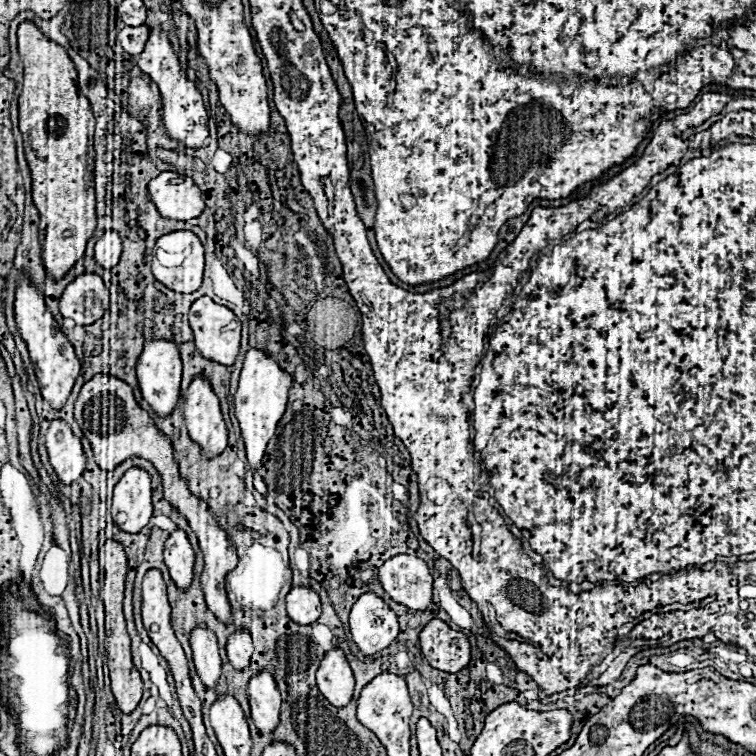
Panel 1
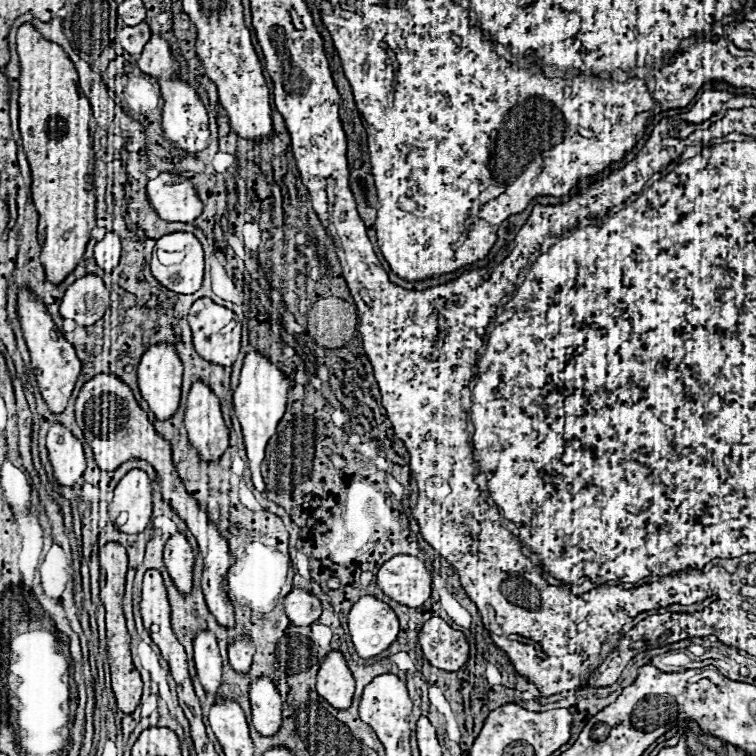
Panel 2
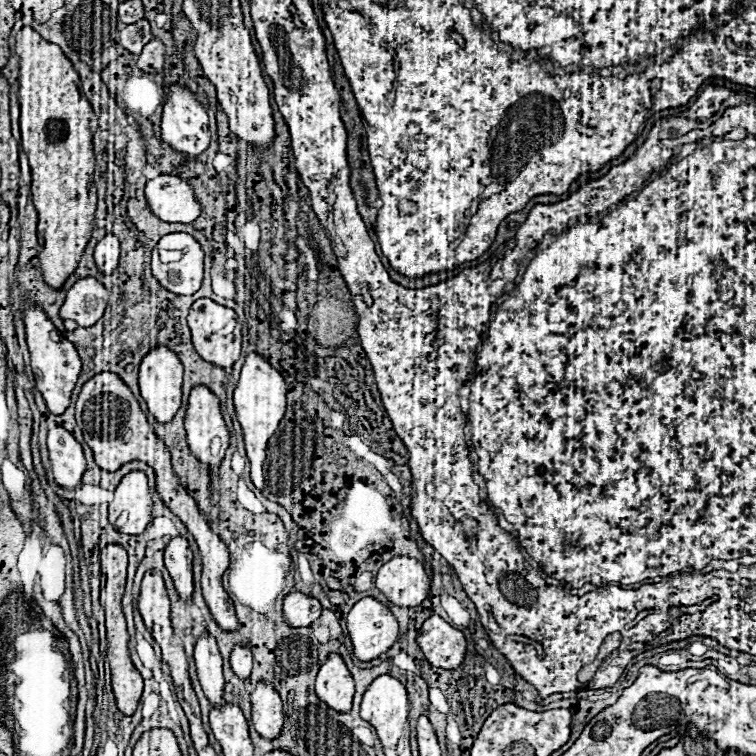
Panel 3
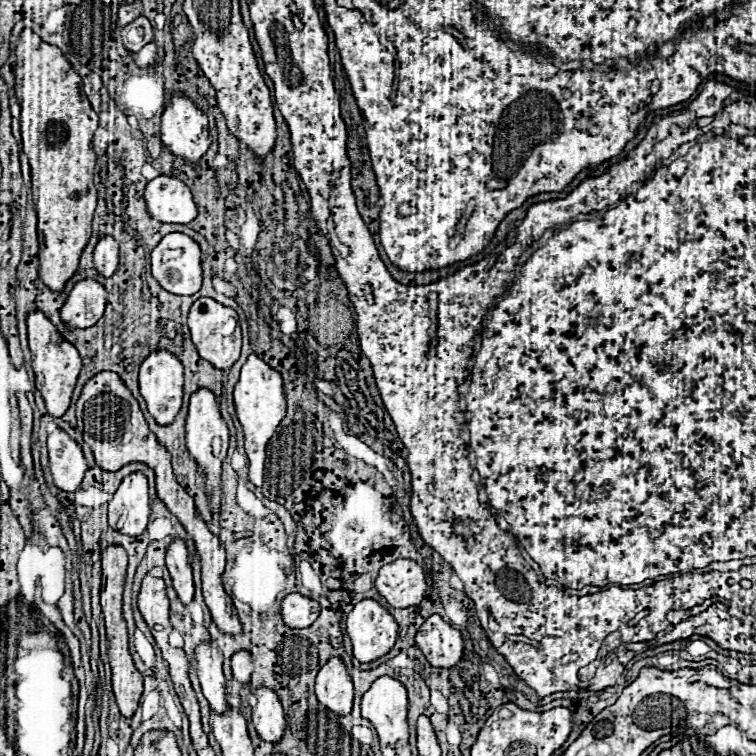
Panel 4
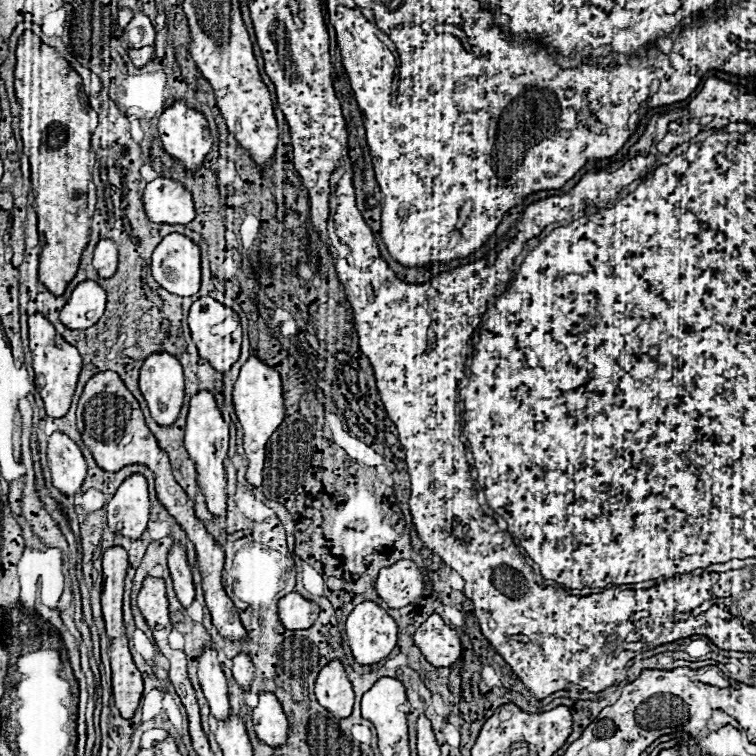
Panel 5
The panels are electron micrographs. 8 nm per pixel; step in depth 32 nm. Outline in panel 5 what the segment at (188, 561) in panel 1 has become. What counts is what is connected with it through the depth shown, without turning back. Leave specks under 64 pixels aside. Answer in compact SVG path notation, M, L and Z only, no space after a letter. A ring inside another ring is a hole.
M174 542L168 552L168 568L174 580L176 596L188 608L194 602L194 584L192 584L192 572L186 560L186 550L180 542Z

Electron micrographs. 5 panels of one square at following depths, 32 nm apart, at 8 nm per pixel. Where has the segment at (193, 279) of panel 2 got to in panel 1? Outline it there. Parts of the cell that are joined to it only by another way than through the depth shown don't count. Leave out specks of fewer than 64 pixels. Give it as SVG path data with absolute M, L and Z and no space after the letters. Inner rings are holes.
M176 230L170 234L164 234L156 240L154 248L154 260L152 272L158 282L162 282L166 288L172 288L174 292L196 292L202 284L202 270L204 270L204 248L200 238L190 230Z

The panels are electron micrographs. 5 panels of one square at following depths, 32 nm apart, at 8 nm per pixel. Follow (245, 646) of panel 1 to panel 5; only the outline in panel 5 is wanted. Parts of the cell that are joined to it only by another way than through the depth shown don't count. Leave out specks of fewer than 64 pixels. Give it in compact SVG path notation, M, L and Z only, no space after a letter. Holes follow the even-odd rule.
M240 652L238 656L232 658L232 674L234 674L234 680L236 680L244 690L250 688L252 672L254 672L254 664L250 662L250 656L248 656L246 652Z

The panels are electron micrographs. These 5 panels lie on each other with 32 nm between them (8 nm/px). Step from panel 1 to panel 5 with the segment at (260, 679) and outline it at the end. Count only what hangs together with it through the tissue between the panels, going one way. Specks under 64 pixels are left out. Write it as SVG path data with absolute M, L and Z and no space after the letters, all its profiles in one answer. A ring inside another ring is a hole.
M258 692L258 706L254 708L254 728L264 744L280 746L286 740L288 720L278 698L272 692Z

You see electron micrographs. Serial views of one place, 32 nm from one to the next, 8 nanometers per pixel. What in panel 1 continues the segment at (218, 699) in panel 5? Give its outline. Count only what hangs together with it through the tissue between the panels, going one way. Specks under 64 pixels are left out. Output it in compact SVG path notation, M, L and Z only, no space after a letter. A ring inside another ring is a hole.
M196 626L190 632L190 648L194 652L194 666L198 670L198 676L208 688L214 688L222 666L214 632L210 628Z

